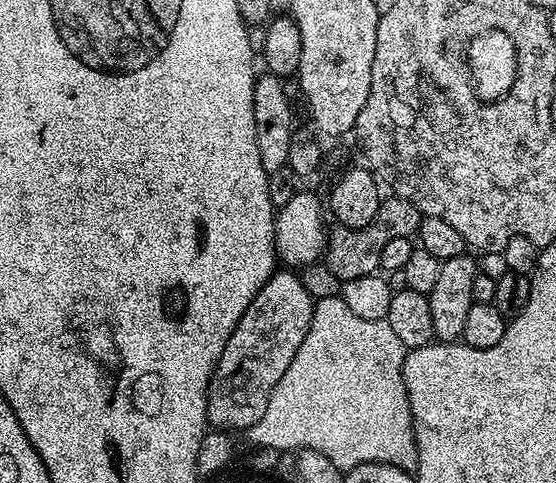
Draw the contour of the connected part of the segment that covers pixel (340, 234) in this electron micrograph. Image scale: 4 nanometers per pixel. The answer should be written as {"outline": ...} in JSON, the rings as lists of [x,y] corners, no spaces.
{"outline":[[[391,194],[389,198],[383,198],[379,202],[374,222],[368,226],[352,229],[334,225],[329,228],[324,266],[340,281],[375,274],[380,268],[380,252],[383,251],[384,245],[388,245],[388,241],[392,241],[392,237],[410,239],[417,236],[418,227],[422,224],[422,212],[416,209],[416,205],[412,205],[412,201],[401,199],[399,195]]]}

